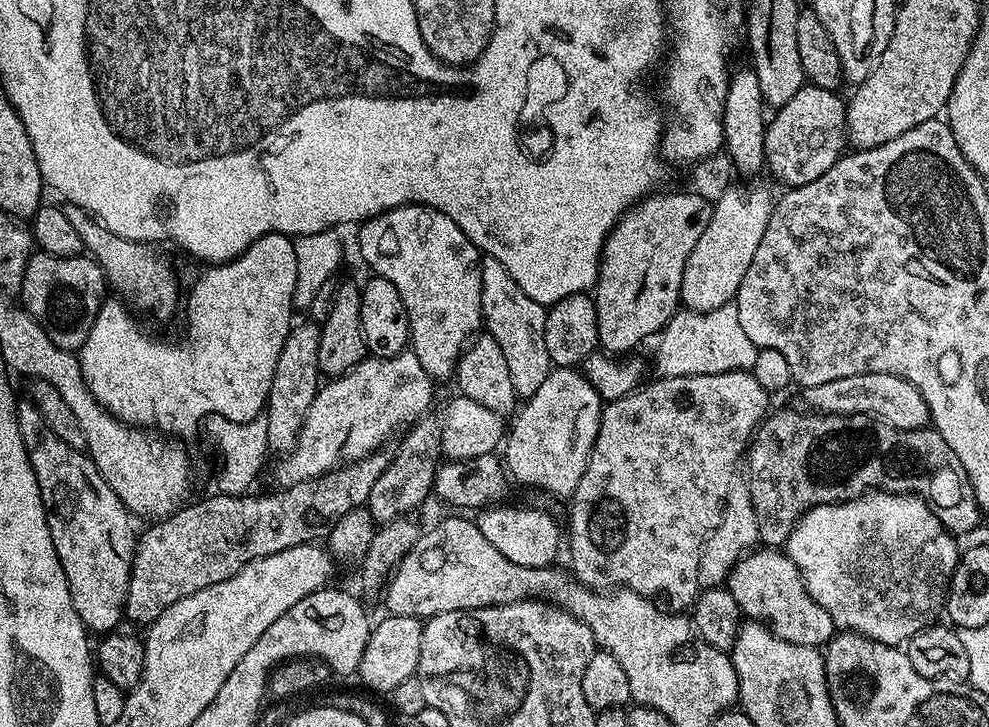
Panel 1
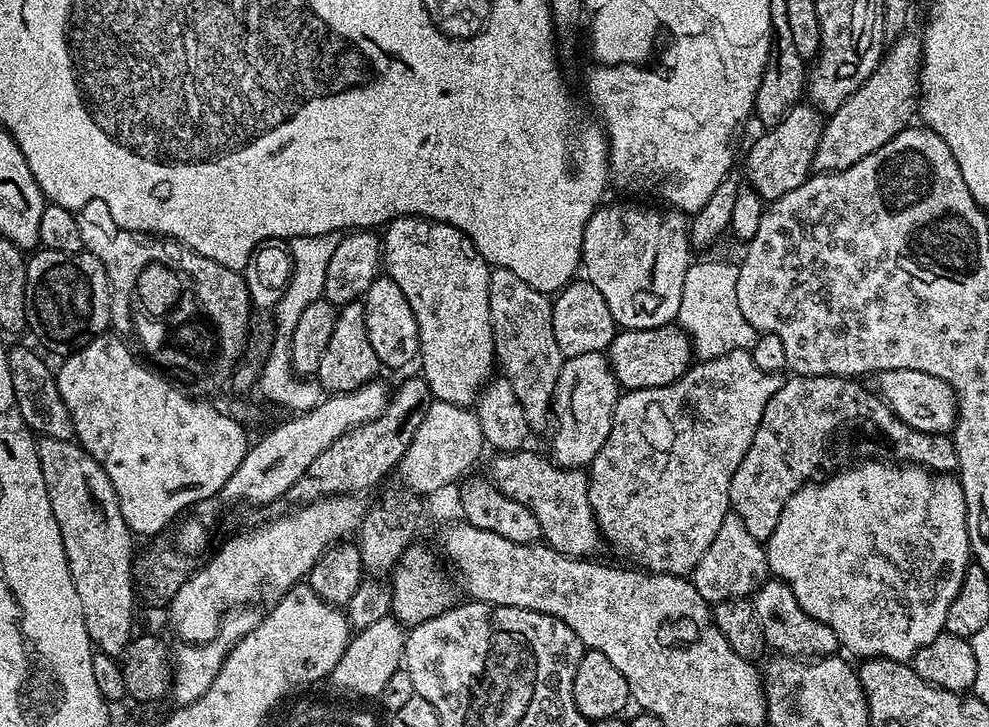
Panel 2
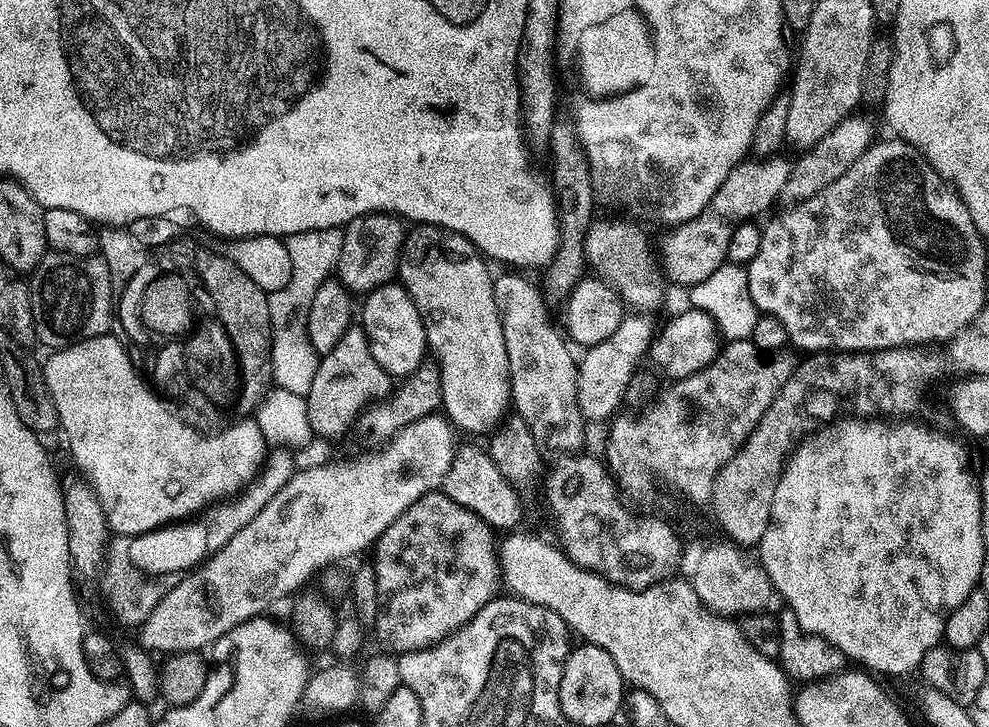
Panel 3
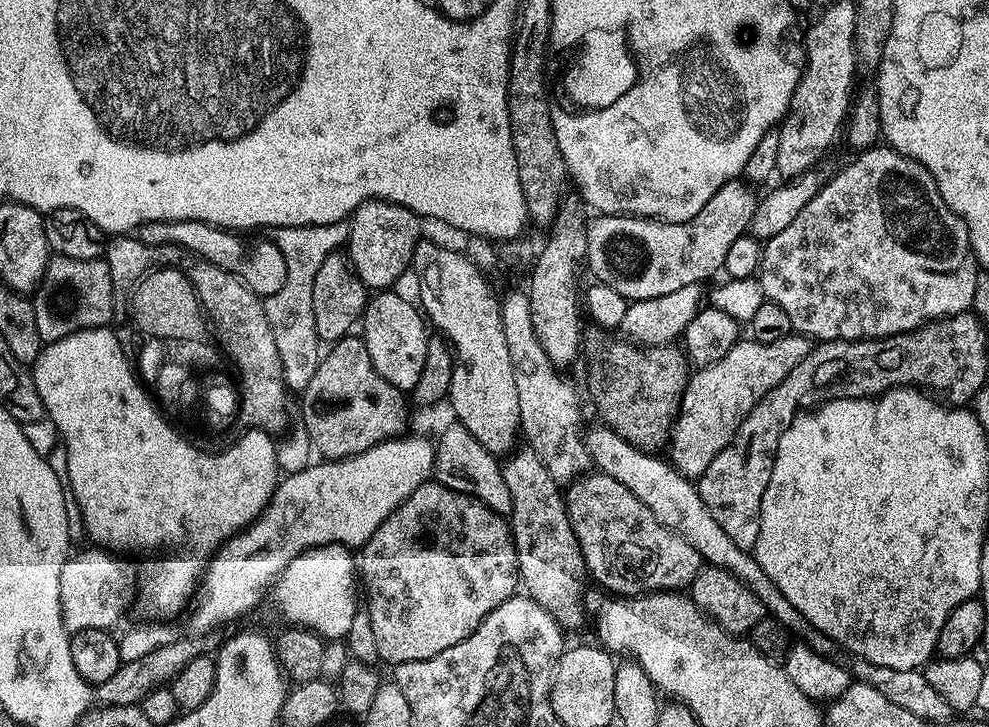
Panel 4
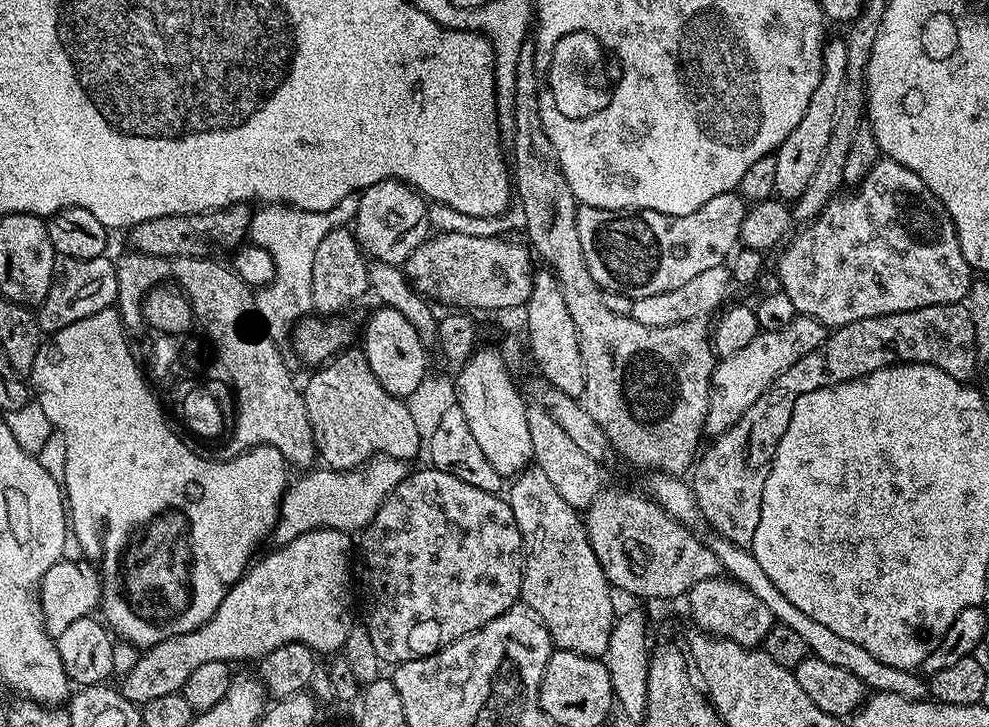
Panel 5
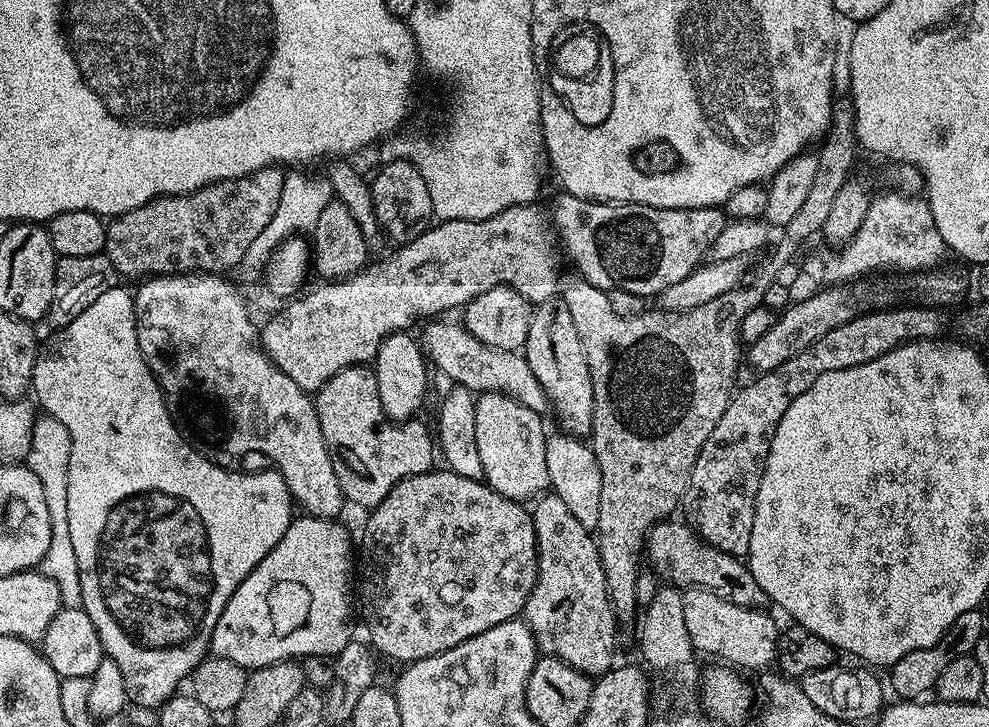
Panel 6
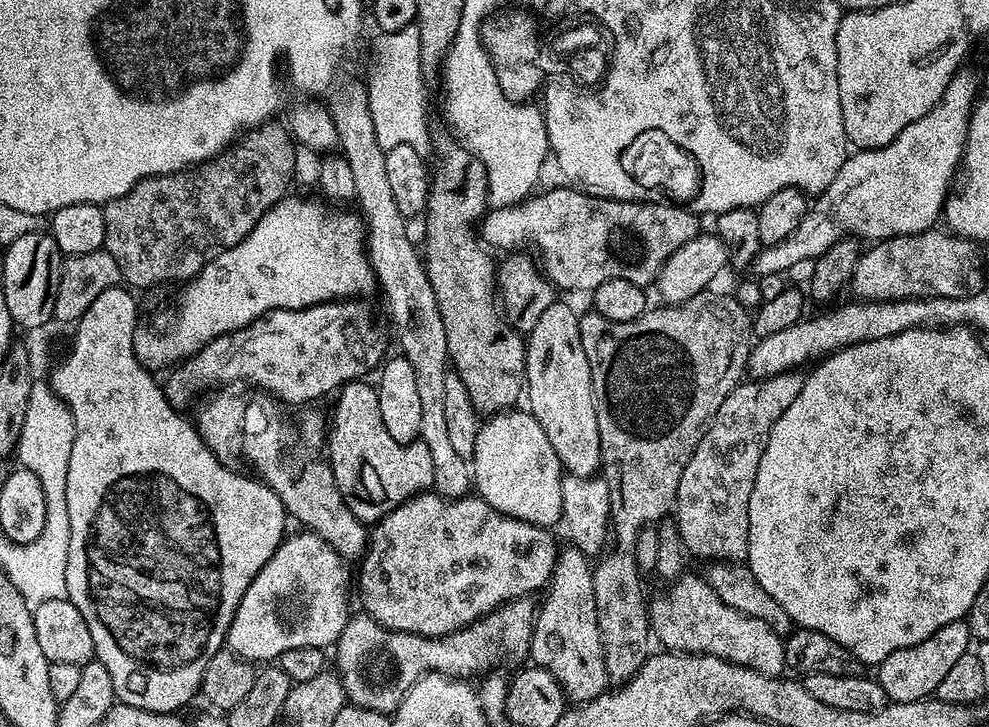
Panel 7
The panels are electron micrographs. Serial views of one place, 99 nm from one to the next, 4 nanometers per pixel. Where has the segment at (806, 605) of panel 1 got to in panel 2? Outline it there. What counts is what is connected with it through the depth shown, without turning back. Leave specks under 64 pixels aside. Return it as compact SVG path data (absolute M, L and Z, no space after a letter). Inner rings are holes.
M775 578L765 580L751 597L751 602L762 626L764 643L773 653L797 658L823 658L835 656L841 651L838 634L834 634L830 626L818 622L818 618L810 618L810 614L806 614L806 610L798 606L794 590L790 590L790 586L783 580Z

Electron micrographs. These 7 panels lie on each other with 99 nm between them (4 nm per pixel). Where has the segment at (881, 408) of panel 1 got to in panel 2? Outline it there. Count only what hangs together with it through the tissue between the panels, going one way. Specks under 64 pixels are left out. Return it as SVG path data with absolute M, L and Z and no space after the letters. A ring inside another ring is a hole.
M895 368L885 372L875 373L874 383L875 391L881 400L888 405L892 415L896 417L901 425L913 428L916 432L929 432L929 437L940 438L943 434L951 433L956 427L956 392L942 378L934 378L934 374L922 374L922 370L906 370L905 368Z

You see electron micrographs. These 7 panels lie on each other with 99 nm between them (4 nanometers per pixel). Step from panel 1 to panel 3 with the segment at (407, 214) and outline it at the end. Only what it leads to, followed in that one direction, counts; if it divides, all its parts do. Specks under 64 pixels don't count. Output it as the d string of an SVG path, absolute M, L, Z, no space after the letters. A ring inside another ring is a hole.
M416 224L404 237L400 251L399 283L408 291L424 323L428 352L440 367L442 382L442 412L461 433L488 434L509 411L512 399L510 366L506 358L506 338L502 338L502 318L494 302L493 273L488 273L489 261L459 232L438 230L435 224Z

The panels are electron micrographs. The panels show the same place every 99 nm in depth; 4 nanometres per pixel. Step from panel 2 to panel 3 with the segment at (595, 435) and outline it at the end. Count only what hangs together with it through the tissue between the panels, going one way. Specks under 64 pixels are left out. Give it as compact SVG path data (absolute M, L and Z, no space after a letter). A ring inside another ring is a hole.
M628 314L625 315L623 322L606 338L606 342L598 342L593 348L587 349L578 360L576 369L576 393L578 394L578 406L580 413L584 416L585 421L604 420L617 415L620 403L624 400L624 395L628 392L628 383L632 380L632 375L636 372L636 363L640 358L649 351L650 343L654 338L654 327L652 328L653 317L648 314Z

